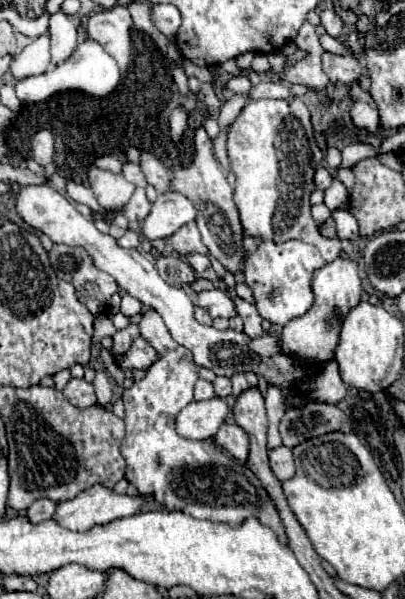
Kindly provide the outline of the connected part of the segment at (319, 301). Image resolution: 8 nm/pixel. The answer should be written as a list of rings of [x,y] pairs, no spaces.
[[[337,257],[335,261],[317,269],[313,273],[313,293],[315,293],[313,307],[303,317],[297,317],[283,327],[281,347],[283,347],[285,353],[291,353],[297,359],[305,361],[309,367],[317,369],[321,363],[333,359],[333,351],[335,351],[337,341],[339,341],[341,323],[343,323],[345,315],[357,303],[361,303],[363,287],[361,287],[361,277],[359,277],[357,263],[353,259]]]

